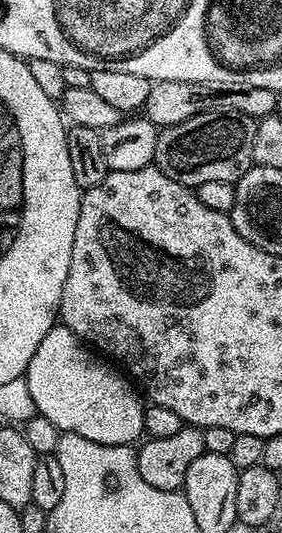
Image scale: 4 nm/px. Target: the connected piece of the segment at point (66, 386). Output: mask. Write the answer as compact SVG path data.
M58 323L43 335L24 379L37 413L51 419L62 433L83 435L83 439L104 445L133 445L145 433L147 405L134 382L98 356L66 325Z

